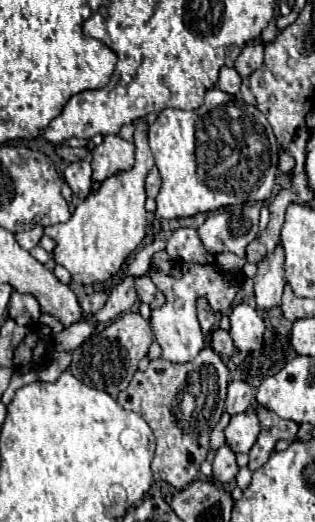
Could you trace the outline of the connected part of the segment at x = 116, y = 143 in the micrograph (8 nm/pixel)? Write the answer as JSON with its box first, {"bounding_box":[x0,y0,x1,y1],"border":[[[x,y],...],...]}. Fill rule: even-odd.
{"bounding_box":[93,135,135,181],"border":[[[107,135],[101,145],[93,151],[93,181],[105,181],[113,173],[123,173],[133,167],[135,161],[135,145],[121,139],[119,135]]]}

